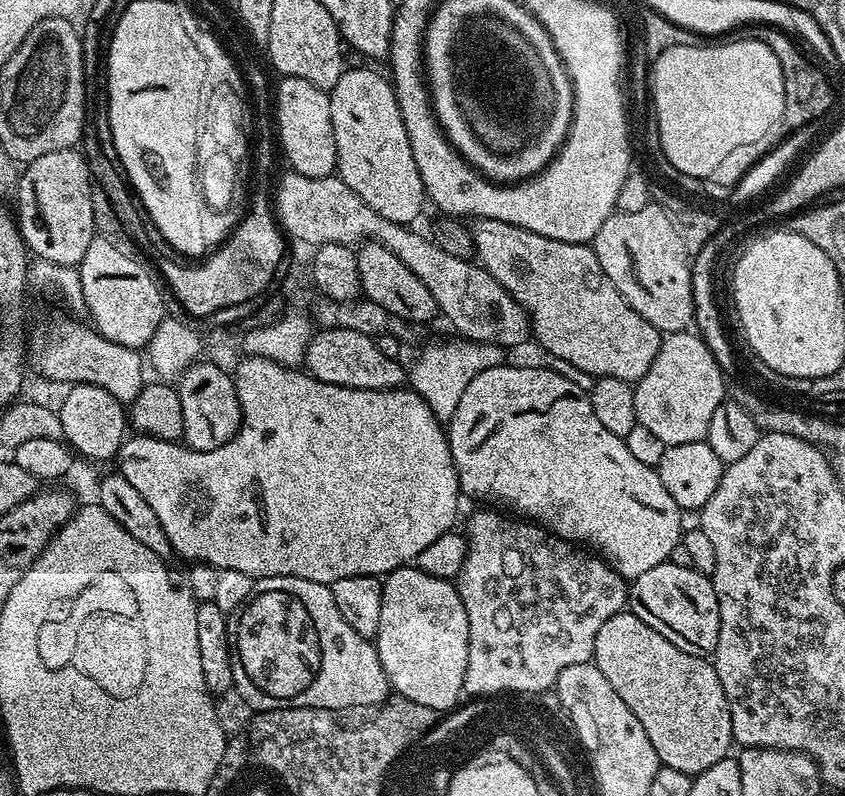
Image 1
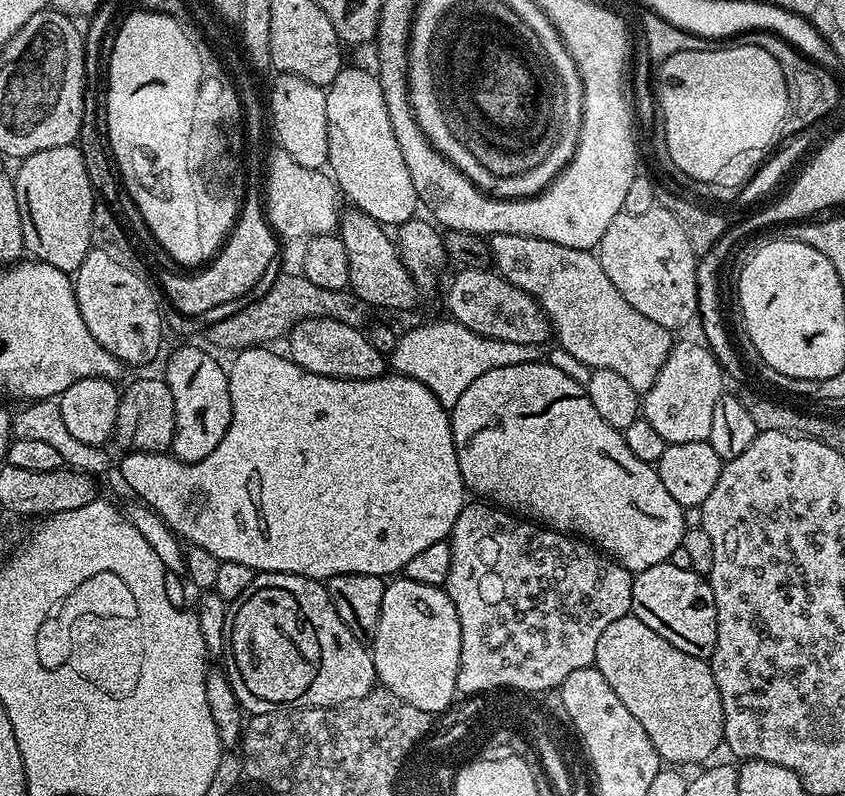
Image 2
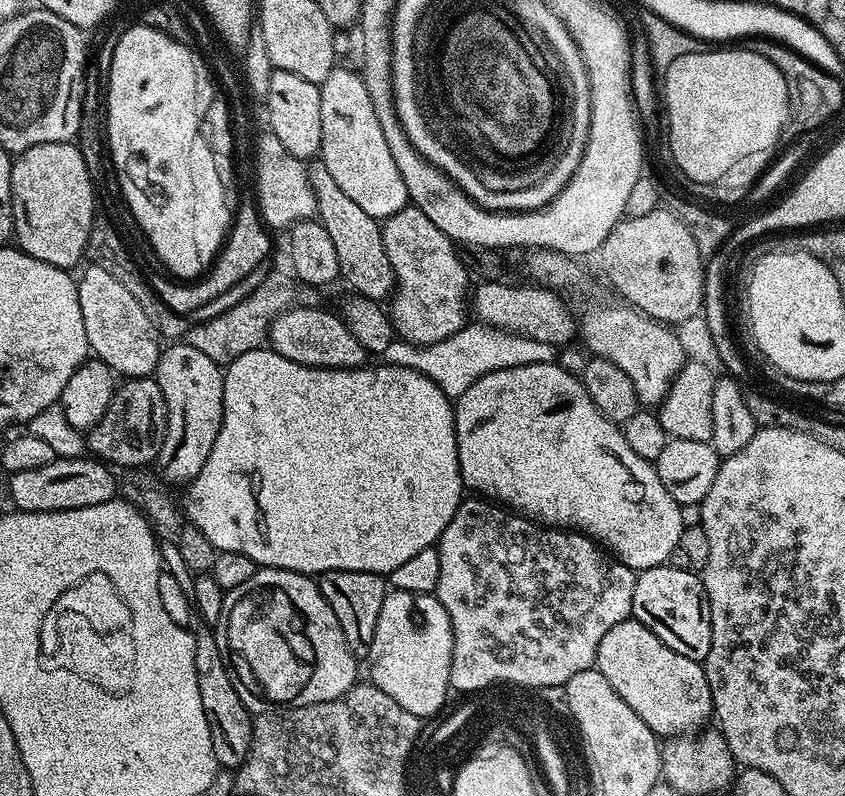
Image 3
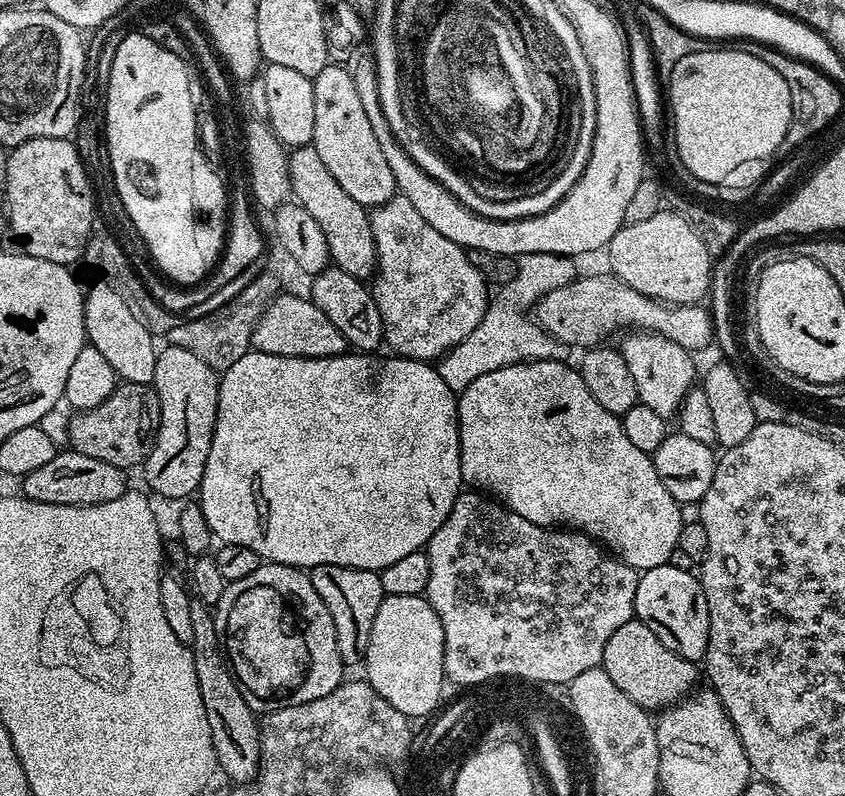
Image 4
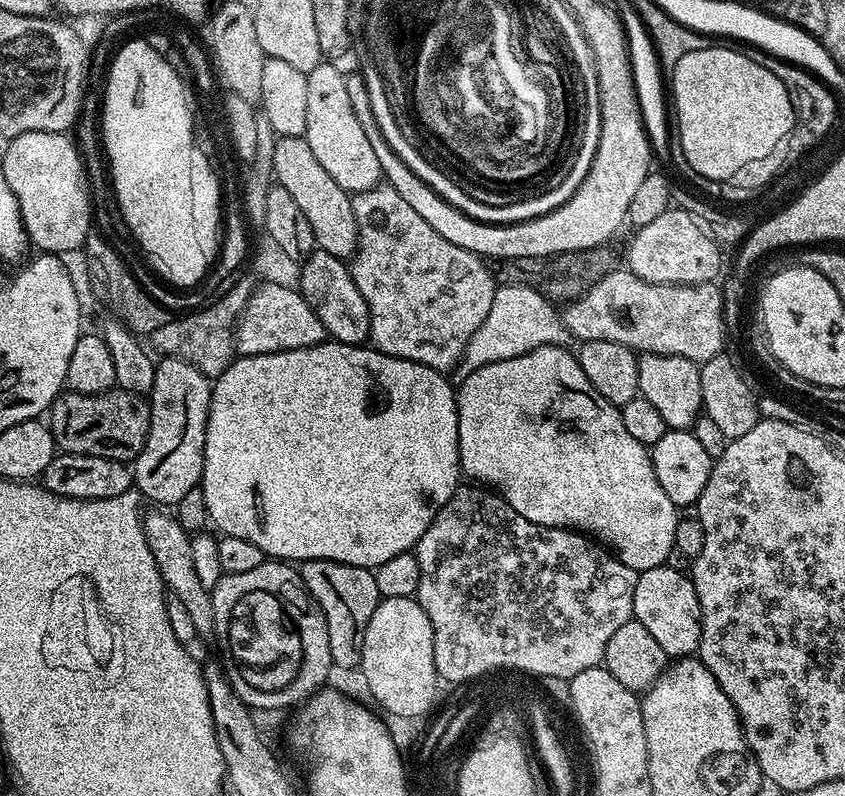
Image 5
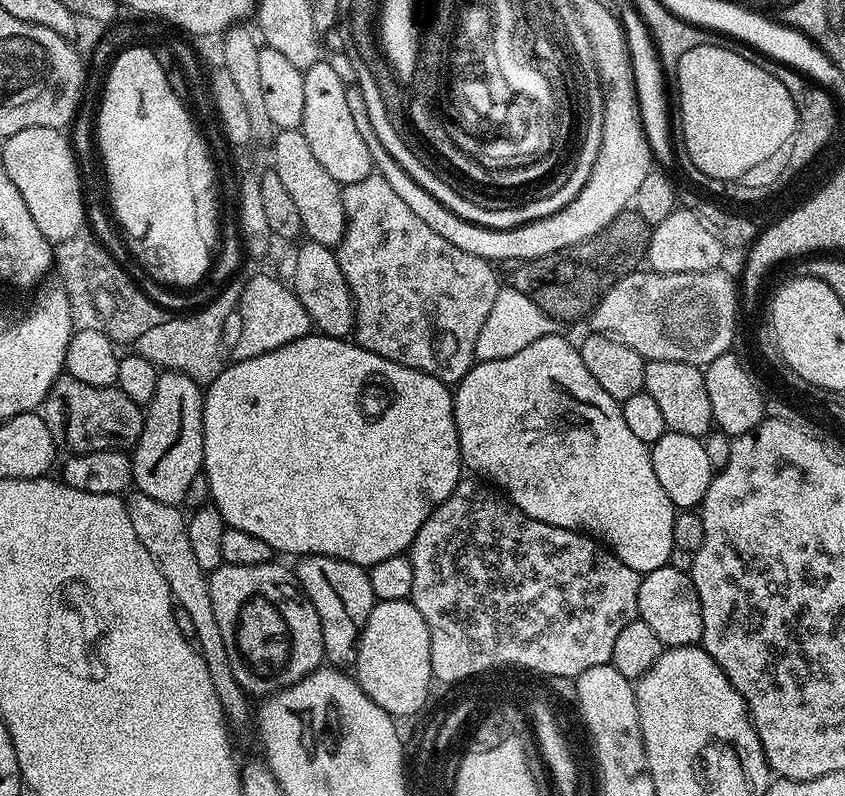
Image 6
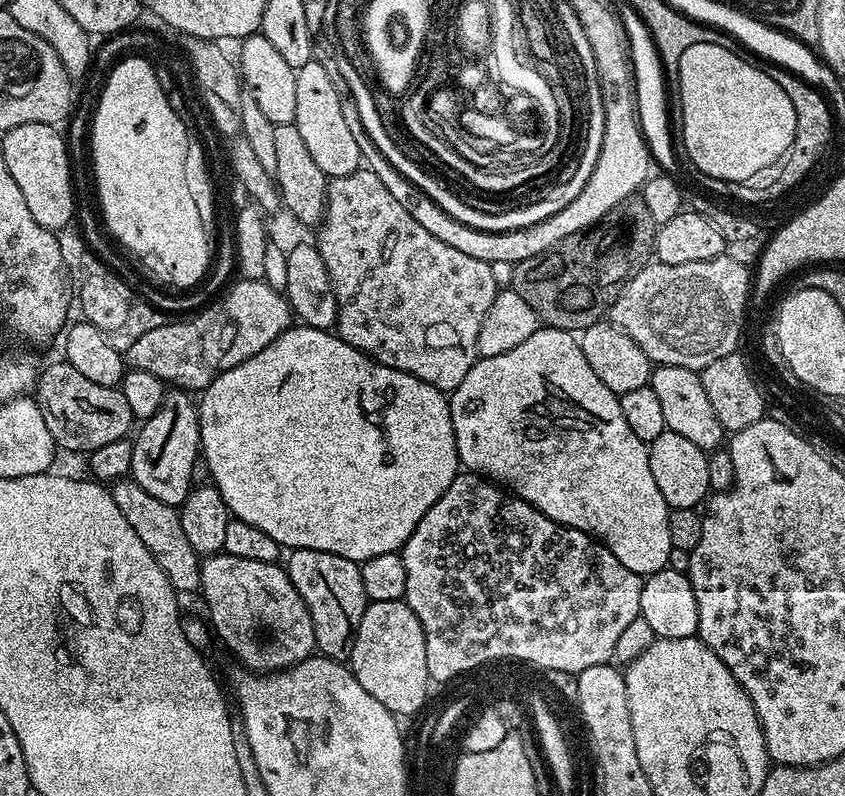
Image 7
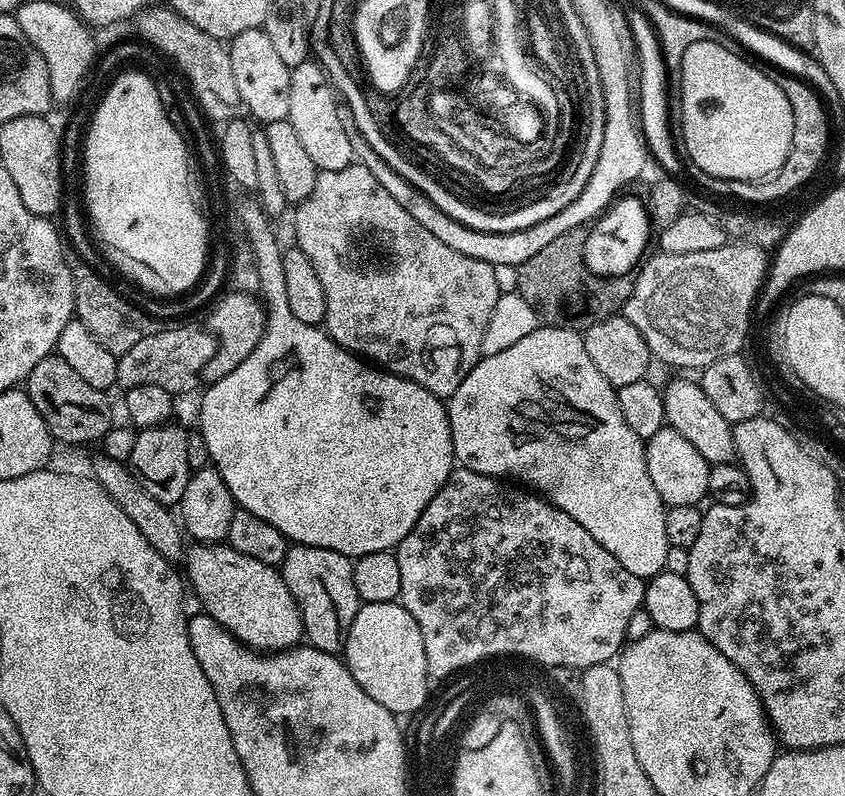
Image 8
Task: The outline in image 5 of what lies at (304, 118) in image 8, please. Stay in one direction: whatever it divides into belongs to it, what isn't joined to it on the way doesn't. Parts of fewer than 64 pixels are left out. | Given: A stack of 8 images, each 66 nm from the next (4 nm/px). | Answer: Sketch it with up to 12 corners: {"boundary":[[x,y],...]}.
{"boundary":[[306,73],[306,130],[349,194],[381,183],[345,75]]}

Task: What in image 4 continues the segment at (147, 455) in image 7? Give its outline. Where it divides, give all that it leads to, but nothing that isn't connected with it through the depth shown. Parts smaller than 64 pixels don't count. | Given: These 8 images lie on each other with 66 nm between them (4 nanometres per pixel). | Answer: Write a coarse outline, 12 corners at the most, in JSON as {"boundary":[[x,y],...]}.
{"boundary":[[190,350],[156,353],[160,425],[142,465],[158,495],[199,489],[220,376]]}

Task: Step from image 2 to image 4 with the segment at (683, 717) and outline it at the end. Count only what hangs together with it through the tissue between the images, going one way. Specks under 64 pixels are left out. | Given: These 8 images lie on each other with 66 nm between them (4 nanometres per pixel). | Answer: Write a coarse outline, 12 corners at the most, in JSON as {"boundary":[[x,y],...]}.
{"boundary":[[635,618],[610,634],[602,667],[645,710],[697,687],[697,665]]}

